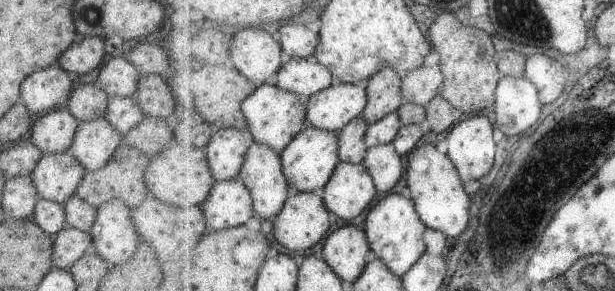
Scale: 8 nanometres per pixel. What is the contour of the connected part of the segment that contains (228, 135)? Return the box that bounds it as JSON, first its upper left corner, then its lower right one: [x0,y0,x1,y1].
[204,128,255,181]

